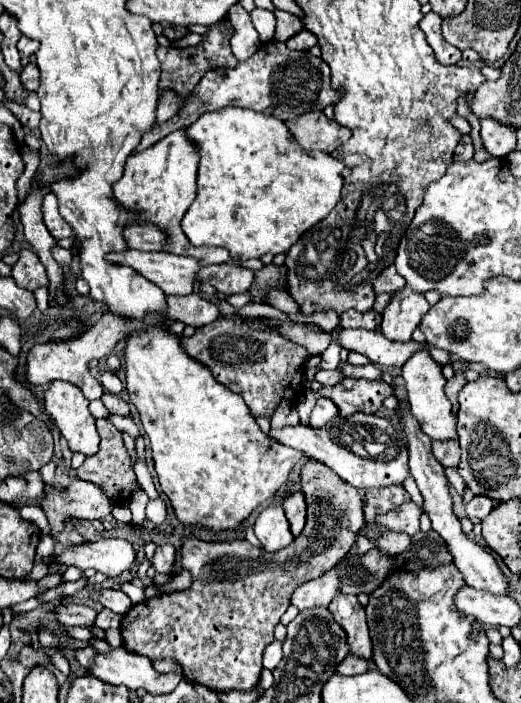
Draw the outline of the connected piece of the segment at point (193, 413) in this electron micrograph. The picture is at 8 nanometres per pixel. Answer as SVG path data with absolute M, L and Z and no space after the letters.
M164 322L136 332L126 340L126 390L150 438L160 488L184 526L204 526L214 532L236 528L256 506L278 492L294 464L308 460L302 452L270 440L254 422L242 396L218 384L206 366L192 360L180 346L180 338L170 334Z

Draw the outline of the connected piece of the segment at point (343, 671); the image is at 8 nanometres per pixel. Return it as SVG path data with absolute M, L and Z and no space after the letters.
M346 656L346 660L342 660L342 664L338 664L338 668L334 670L334 674L340 676L354 676L354 674L362 674L370 668L370 664L358 656Z

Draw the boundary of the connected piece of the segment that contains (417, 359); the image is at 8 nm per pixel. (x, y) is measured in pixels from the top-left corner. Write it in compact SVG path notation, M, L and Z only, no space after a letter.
M416 352L402 368L402 376L406 380L406 388L408 388L408 402L412 408L412 414L418 418L422 432L426 436L430 436L432 440L454 440L458 438L456 434L456 416L452 414L452 404L448 402L446 394L444 394L444 376L442 376L442 366L438 366L428 352Z

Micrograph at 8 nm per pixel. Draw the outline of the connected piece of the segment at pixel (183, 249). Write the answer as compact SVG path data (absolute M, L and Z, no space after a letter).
M178 130L178 132L162 138L154 146L132 154L126 160L122 178L112 186L112 192L114 192L114 198L120 206L124 206L128 212L134 212L136 220L146 220L146 222L156 224L160 230L166 232L168 240L162 248L164 252L172 252L178 256L192 256L202 266L228 262L228 264L236 264L242 268L250 268L254 272L260 270L264 264L258 258L246 260L246 262L236 262L230 258L226 248L192 246L190 240L186 238L186 234L182 232L180 220L186 214L188 206L192 204L194 192L196 192L196 168L198 168L198 148L194 148L194 144L190 140L186 140L184 130Z

